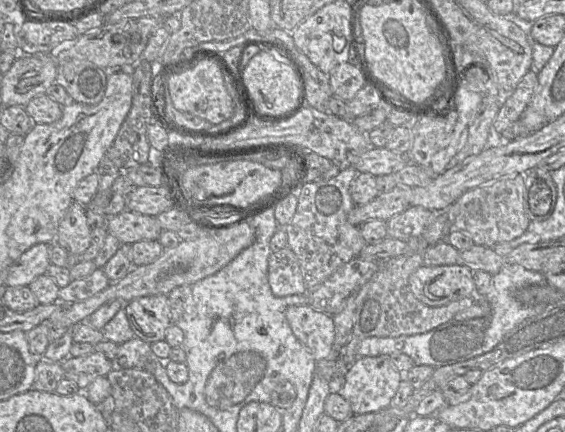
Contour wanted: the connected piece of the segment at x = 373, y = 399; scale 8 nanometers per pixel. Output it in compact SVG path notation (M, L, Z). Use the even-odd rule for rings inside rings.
M389 356L358 357L349 366L342 386L333 388L332 392L340 394L350 403L354 415L365 414L390 406L390 401L396 394L402 380L403 374L395 369Z

